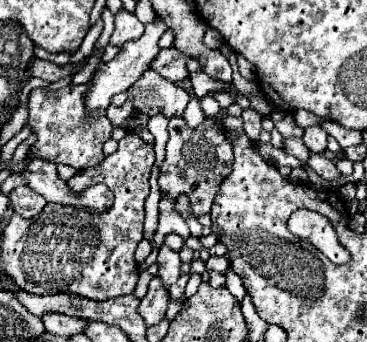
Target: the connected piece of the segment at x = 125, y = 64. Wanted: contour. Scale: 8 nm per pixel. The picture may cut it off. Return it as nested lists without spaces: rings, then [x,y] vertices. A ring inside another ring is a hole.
[[[156,18],[156,22],[148,24],[142,38],[138,40],[132,40],[132,42],[126,42],[122,46],[122,50],[116,54],[114,60],[110,60],[104,70],[96,70],[92,80],[90,80],[90,92],[86,94],[86,110],[88,112],[94,112],[94,110],[106,110],[112,102],[112,96],[118,94],[118,92],[126,92],[140,76],[142,72],[146,72],[152,64],[152,60],[158,56],[158,40],[160,36],[166,32],[168,28],[164,26],[164,22],[160,18]]]

